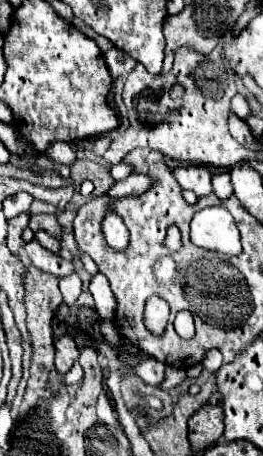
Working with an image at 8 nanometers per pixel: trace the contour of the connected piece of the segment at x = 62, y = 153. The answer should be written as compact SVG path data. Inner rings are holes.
M54 142L50 148L46 148L44 156L46 156L46 158L50 158L52 162L66 164L66 166L70 166L70 164L76 160L76 156L74 156L72 148L70 148L66 142Z

